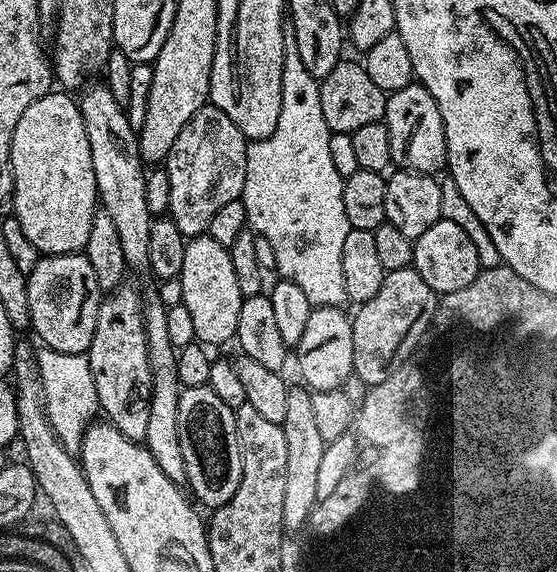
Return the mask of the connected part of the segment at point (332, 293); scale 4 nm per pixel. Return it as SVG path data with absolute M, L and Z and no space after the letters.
M289 19L283 21L284 27L284 79L282 80L282 90L280 91L280 119L276 123L276 131L259 141L249 142L246 146L246 174L244 175L244 187L242 188L241 200L246 208L246 220L249 228L253 229L257 236L268 239L268 244L276 255L276 273L279 278L296 283L300 291L308 298L308 303L312 307L320 305L337 305L339 307L347 304L346 292L344 291L344 266L342 265L344 256L344 238L350 230L348 215L344 215L344 191L342 190L343 177L340 171L332 164L332 154L328 151L330 142L330 128L324 119L324 110L320 108L320 81L304 67L300 60L300 50L296 48L296 31L292 27Z

